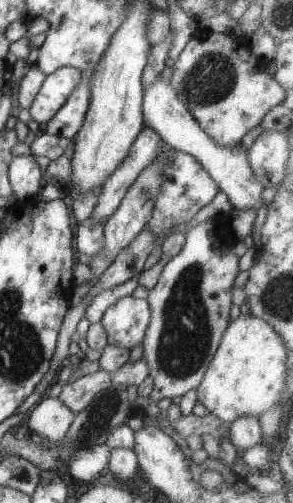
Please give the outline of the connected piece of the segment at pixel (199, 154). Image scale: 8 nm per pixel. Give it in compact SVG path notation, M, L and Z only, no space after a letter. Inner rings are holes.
M159 75L152 84L143 90L141 106L144 118L142 126L158 132L172 149L194 156L216 182L218 189L226 194L233 209L257 211L263 206L264 187L250 169L246 150L240 145L230 149L214 143L214 140L199 126L185 102L178 97L177 91L170 81L163 80Z

